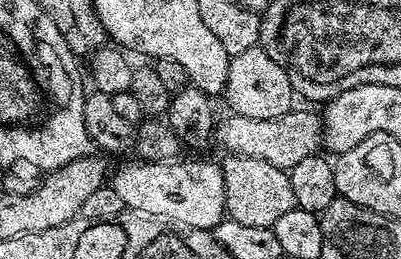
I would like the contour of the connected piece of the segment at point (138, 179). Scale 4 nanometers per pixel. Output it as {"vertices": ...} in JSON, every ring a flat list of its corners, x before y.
{"vertices":[[193,160,190,164,178,162,136,162,125,164,117,173,112,173,111,186,119,198,123,198,126,209,130,212,142,212,148,216,160,216,163,220,171,220,174,224,186,224,188,228,204,228,211,230,223,219,226,219,225,191,223,190,223,174,220,163,208,164,205,160]]}

